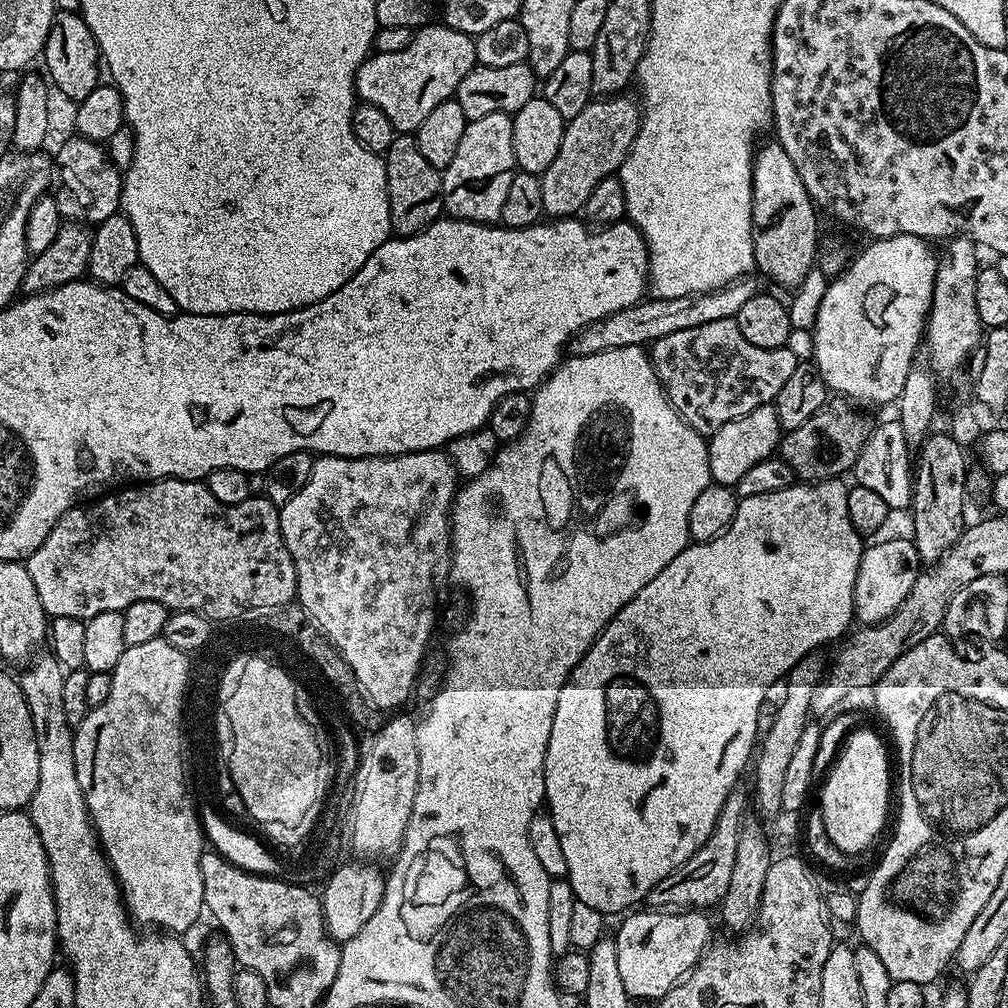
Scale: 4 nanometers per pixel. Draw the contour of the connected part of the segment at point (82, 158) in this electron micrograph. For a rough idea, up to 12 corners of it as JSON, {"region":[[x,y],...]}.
{"region":[[72,134],[54,155],[65,221],[95,226],[121,211],[121,169]]}

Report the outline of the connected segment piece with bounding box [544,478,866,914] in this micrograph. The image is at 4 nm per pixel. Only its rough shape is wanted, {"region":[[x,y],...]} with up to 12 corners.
{"region":[[840,478],[741,499],[593,640],[544,798],[579,903],[703,848],[854,620]]}

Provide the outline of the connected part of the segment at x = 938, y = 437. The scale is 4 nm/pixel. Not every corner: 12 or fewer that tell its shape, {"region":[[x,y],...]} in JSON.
{"region":[[947,431],[914,460],[910,539],[928,566],[966,527],[965,445]]}

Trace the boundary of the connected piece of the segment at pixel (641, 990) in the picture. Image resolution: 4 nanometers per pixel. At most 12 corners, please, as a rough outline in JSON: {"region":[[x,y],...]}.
{"region":[[700,910],[625,915],[629,997],[655,1002],[708,951]]}

